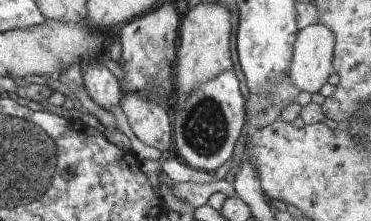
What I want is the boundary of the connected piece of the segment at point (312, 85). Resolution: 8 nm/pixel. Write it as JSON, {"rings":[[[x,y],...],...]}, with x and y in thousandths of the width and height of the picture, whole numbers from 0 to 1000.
{"rings":[[[876,109],[833,113],[806,149],[782,294],[790,385],[809,412],[854,421],[900,321],[906,154]]]}

